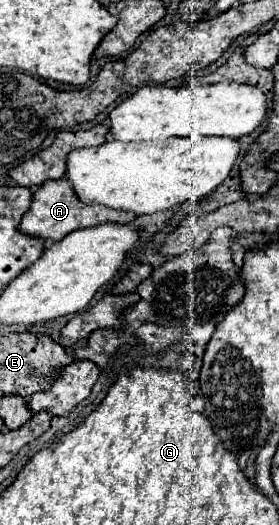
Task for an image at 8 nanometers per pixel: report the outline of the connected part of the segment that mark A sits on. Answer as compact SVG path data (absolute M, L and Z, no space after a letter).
M58 179L58 181L48 181L40 189L34 191L32 205L24 213L18 229L20 229L20 233L40 237L44 241L48 241L48 239L60 241L64 235L68 235L76 229L86 229L86 227L94 227L94 225L102 225L102 223L132 223L134 217L136 217L134 213L112 211L104 205L84 205L76 197L72 185L66 179Z

